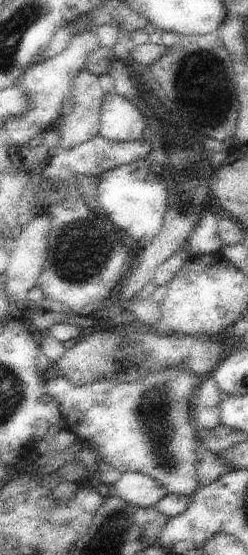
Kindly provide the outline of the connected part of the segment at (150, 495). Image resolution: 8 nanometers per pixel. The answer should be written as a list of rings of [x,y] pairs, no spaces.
[[[123,472],[111,489],[113,494],[139,507],[156,506],[168,494],[161,482],[141,472]]]

